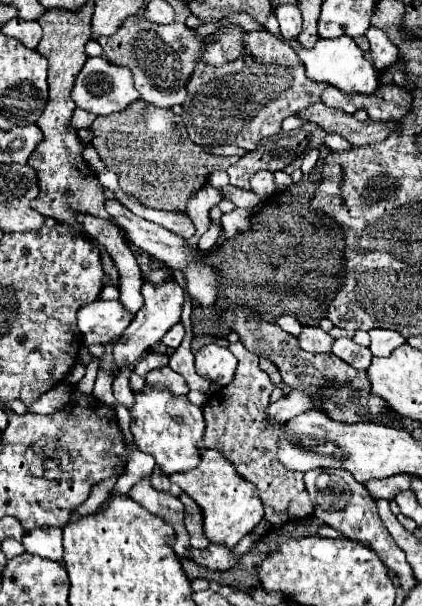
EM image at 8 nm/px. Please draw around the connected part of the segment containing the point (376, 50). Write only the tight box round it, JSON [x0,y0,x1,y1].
[365,26,397,70]

